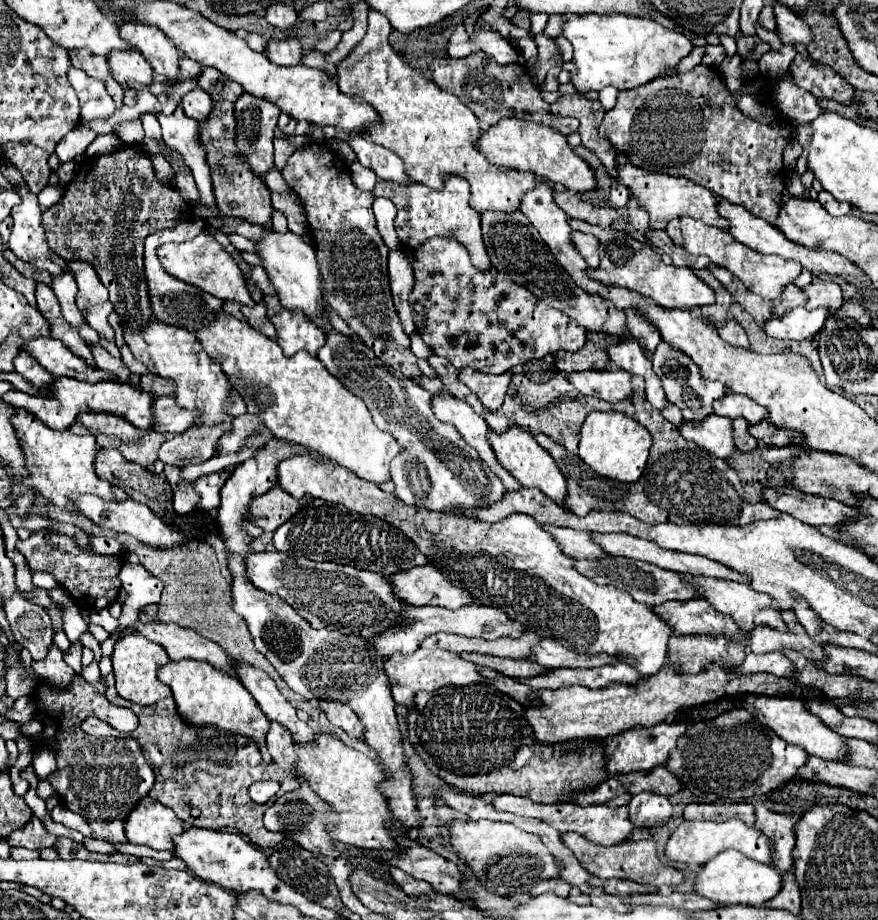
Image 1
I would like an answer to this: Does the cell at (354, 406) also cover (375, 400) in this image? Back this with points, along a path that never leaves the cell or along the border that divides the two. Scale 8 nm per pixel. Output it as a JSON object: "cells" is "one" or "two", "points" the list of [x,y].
{"cells":"two","points":[[322,363],[348,391],[351,391],[356,397],[360,397],[364,401],[369,412],[372,414],[376,427],[390,433],[403,448]]}

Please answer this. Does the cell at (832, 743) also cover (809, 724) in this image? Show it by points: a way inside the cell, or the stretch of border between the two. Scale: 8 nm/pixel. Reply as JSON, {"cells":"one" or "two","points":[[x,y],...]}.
{"cells":"one","points":[[817,734]]}

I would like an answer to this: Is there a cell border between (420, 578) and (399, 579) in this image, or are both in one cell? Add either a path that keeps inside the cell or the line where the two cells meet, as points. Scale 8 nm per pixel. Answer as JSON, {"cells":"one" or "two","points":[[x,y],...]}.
{"cells":"one","points":[[409,580]]}

